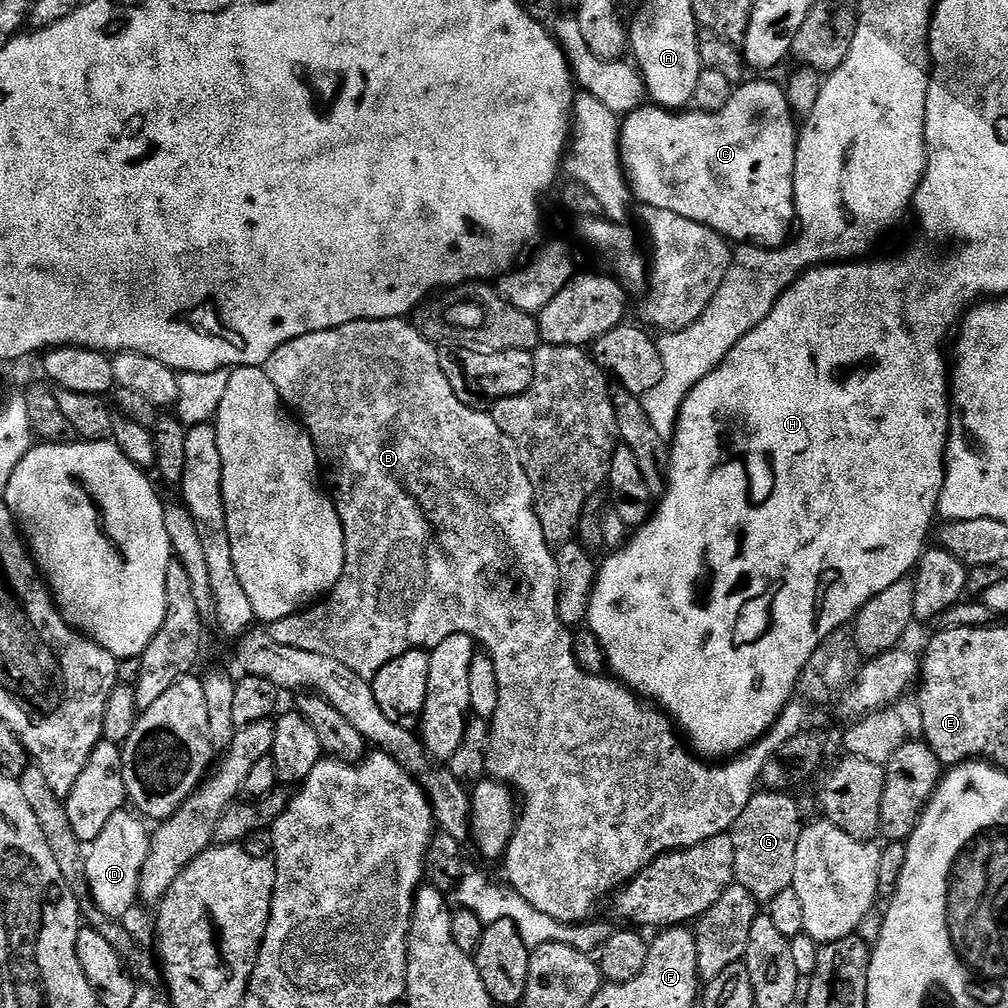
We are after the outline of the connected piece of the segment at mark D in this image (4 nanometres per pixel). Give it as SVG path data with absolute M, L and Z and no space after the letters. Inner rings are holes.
M122 810L114 814L87 851L87 882L98 908L115 920L125 919L134 902L137 903L142 866L149 854L151 835L135 813Z

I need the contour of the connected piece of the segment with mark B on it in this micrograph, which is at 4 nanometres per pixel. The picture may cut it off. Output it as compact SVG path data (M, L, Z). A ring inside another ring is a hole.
M404 318L346 322L346 326L306 334L278 346L278 350L270 354L262 367L270 382L274 382L274 390L278 390L281 400L294 413L295 419L304 425L314 442L316 457L320 460L344 531L342 578L338 578L332 591L319 602L313 603L295 616L287 616L271 624L270 631L274 642L282 642L282 646L294 646L294 650L310 650L310 654L334 658L334 662L350 666L354 674L367 681L371 681L376 672L382 670L382 666L390 664L394 658L413 650L424 650L420 648L437 648L443 640L459 632L475 640L477 645L491 656L500 698L498 710L490 719L492 745L485 758L485 766L491 779L509 785L522 801L516 833L502 857L511 891L517 892L530 906L534 906L535 910L548 914L550 918L566 924L579 924L593 915L591 912L603 896L611 897L646 866L656 864L661 856L693 848L710 838L725 835L734 827L738 822L738 814L746 810L750 798L758 791L762 766L766 766L778 746L805 731L807 724L804 723L808 720L809 709L803 703L788 703L772 729L752 747L744 749L735 758L728 758L723 762L709 762L685 743L672 717L663 708L651 702L642 702L641 697L615 678L609 678L607 675L591 676L583 672L572 649L573 633L565 628L558 618L556 553L553 545L549 544L544 536L544 525L541 524L534 507L532 483L522 466L522 458L514 442L510 442L510 438L506 438L506 434L498 430L491 414L466 406L460 401L458 394L454 394L454 386L450 386L450 382L446 382L446 374L442 374L437 345L431 344L416 329L415 323Z

